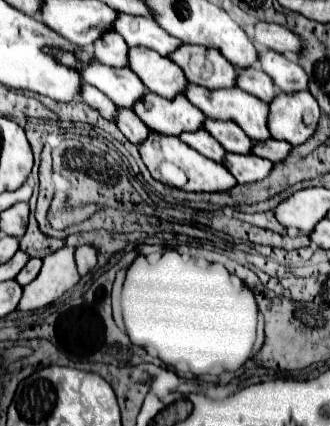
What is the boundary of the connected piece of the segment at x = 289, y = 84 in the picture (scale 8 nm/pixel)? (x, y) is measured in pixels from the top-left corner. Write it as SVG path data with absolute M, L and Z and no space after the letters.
M260 49L258 51L258 65L262 67L264 73L268 73L274 81L274 85L280 91L292 93L292 91L302 91L308 89L308 75L304 69L300 69L298 63L286 59L284 55L270 51L270 49Z

